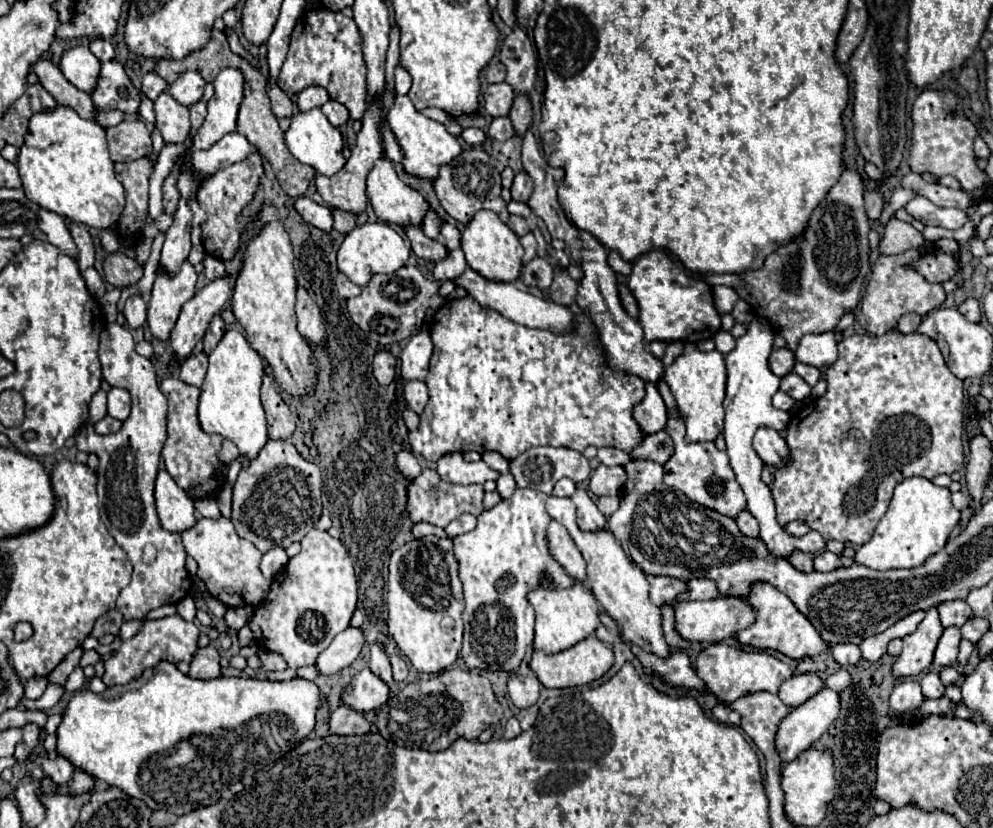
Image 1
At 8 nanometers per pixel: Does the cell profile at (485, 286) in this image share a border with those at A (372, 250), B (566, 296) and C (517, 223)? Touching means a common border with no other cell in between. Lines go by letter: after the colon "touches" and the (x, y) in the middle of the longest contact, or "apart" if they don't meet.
A: apart
B: touches (555, 302)
C: apart

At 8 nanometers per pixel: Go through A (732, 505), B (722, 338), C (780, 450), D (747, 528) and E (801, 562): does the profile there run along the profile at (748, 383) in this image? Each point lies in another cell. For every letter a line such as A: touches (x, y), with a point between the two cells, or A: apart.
A: touches (736, 479)
B: touches (732, 348)
C: touches (753, 445)
D: touches (755, 518)
E: touches (802, 551)

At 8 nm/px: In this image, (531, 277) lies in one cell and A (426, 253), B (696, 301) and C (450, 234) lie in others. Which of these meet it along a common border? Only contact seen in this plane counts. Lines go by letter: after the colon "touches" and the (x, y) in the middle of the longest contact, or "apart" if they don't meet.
A: apart
B: apart
C: apart

